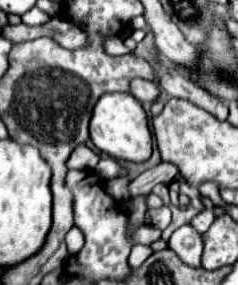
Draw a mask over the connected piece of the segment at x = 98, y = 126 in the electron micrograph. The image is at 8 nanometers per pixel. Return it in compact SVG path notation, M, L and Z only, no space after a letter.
M110 92L100 96L90 118L90 138L100 152L116 160L144 162L152 154L152 134L148 130L146 112L130 92Z

